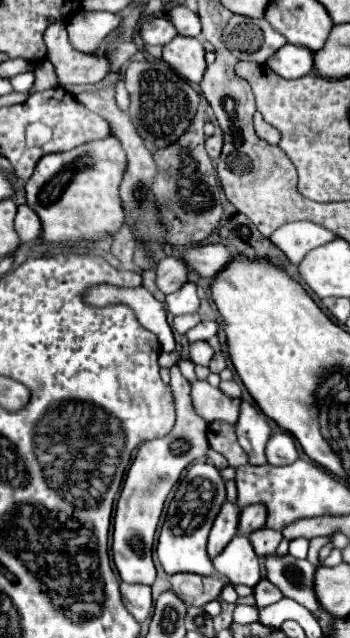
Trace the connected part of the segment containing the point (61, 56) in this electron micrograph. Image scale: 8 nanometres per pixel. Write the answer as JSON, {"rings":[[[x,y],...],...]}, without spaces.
{"rings":[[[52,26],[44,34],[48,48],[48,60],[56,66],[60,86],[66,84],[94,84],[110,72],[110,62],[104,56],[88,56],[72,50],[66,34],[66,26]]]}

